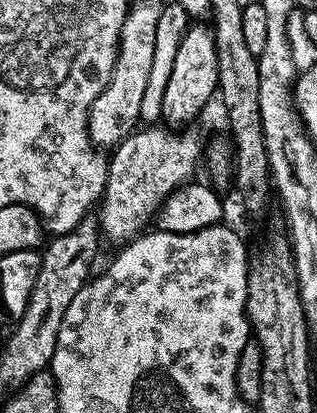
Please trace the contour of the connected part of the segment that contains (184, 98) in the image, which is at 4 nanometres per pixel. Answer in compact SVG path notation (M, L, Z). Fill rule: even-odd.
M193 24L190 25L189 29L185 31L185 35L179 40L179 52L175 52L175 64L171 64L171 77L167 80L167 88L163 92L163 104L159 107L159 114L162 114L164 121L173 126L185 126L193 124L193 121L201 114L201 109L208 104L209 101L214 101L215 95L218 93L217 89L217 53L215 52L215 40L213 39L213 31L208 25L205 24Z

